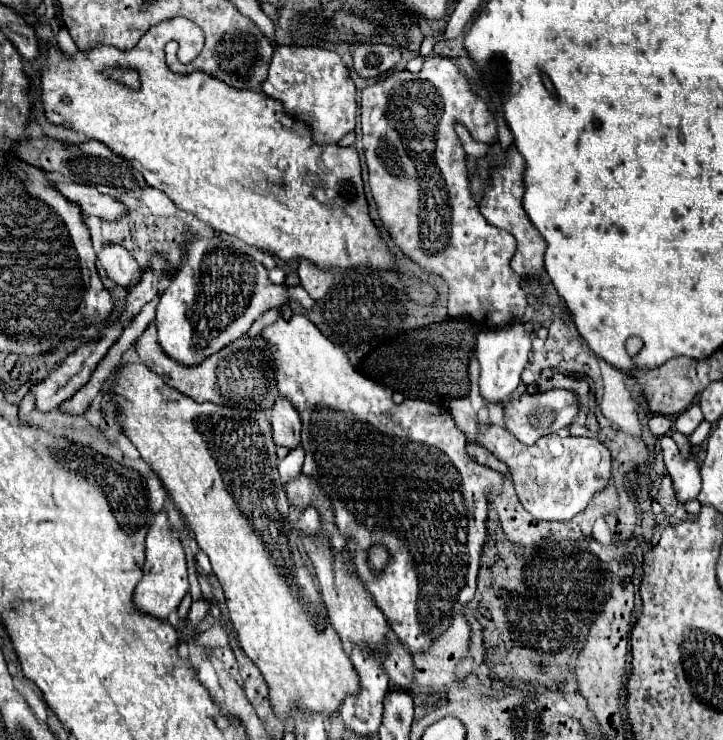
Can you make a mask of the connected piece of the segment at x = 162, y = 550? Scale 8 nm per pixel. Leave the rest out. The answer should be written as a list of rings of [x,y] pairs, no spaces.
[[[164,512],[156,514],[156,520],[146,536],[146,562],[142,572],[144,576],[134,590],[134,608],[140,610],[140,614],[168,620],[170,612],[174,612],[180,606],[184,594],[188,592],[188,574],[186,574],[186,558],[184,558],[184,550],[180,546],[178,534],[170,530],[170,524]]]

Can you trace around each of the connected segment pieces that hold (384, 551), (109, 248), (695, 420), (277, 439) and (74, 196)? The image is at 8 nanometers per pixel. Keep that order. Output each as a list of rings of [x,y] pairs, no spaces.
[[[370,546],[368,548],[368,566],[374,570],[374,572],[382,572],[386,566],[388,566],[388,560],[392,560],[388,548],[384,546]]]
[[[120,244],[102,246],[98,260],[106,270],[108,278],[118,286],[130,286],[140,280],[140,266],[130,256],[130,252]]]
[[[692,404],[688,410],[684,410],[682,414],[676,416],[674,420],[674,430],[682,432],[684,436],[690,436],[698,424],[702,422],[702,412],[700,412],[700,406],[698,404]]]
[[[278,398],[272,412],[272,436],[276,446],[294,450],[300,444],[300,416],[286,398]]]
[[[56,182],[58,190],[72,202],[80,204],[82,212],[88,214],[88,216],[98,216],[98,218],[104,218],[104,220],[120,220],[124,218],[124,204],[110,198],[110,196],[104,196],[104,194],[98,194],[96,188],[90,188],[88,184],[64,184],[64,182]]]

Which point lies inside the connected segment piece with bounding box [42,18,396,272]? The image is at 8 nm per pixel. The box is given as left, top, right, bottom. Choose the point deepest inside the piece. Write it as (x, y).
(236, 159)

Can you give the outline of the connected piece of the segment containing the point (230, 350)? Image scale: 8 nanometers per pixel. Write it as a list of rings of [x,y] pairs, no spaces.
[[[150,322],[144,334],[136,340],[136,352],[152,372],[166,380],[166,384],[186,396],[192,396],[196,402],[214,402],[228,408],[238,406],[246,410],[258,410],[264,408],[268,402],[272,404],[276,396],[280,396],[276,388],[276,368],[272,368],[268,344],[264,344],[264,338],[260,336],[244,334],[242,338],[234,340],[234,344],[228,344],[220,352],[208,356],[204,364],[184,366],[176,364],[176,360],[172,360],[170,356],[164,356],[164,350],[156,340],[156,324]]]

